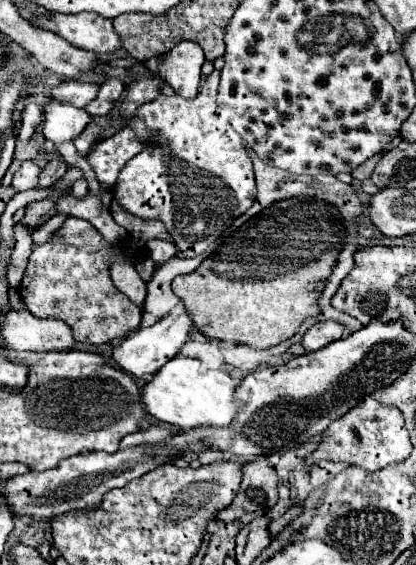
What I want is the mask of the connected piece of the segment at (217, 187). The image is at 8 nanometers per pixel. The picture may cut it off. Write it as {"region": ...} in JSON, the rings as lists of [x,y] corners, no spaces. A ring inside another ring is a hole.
{"region":[[[212,71],[204,79],[198,97],[192,101],[186,101],[178,95],[158,95],[158,99],[138,107],[136,117],[126,123],[136,129],[138,137],[146,143],[146,149],[122,167],[112,189],[112,195],[126,211],[142,219],[160,219],[174,237],[174,245],[186,257],[202,255],[234,223],[234,219],[244,215],[256,201],[252,161],[246,155],[242,137],[230,127],[228,119],[220,115],[216,105],[218,81],[220,71]]]}

